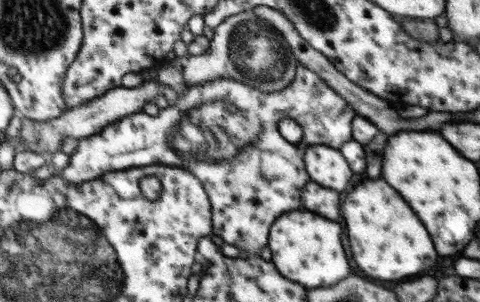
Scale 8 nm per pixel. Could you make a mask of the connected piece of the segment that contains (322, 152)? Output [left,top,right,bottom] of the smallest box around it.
[304,145,354,190]

